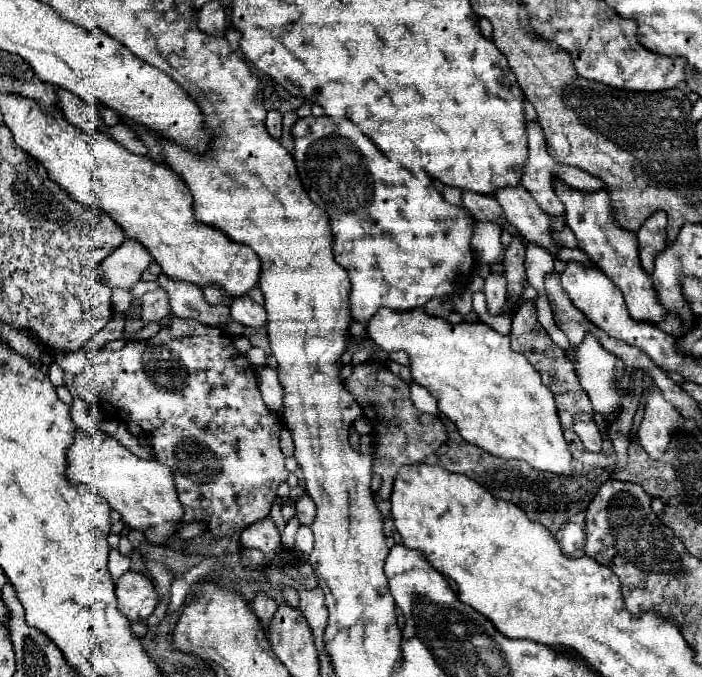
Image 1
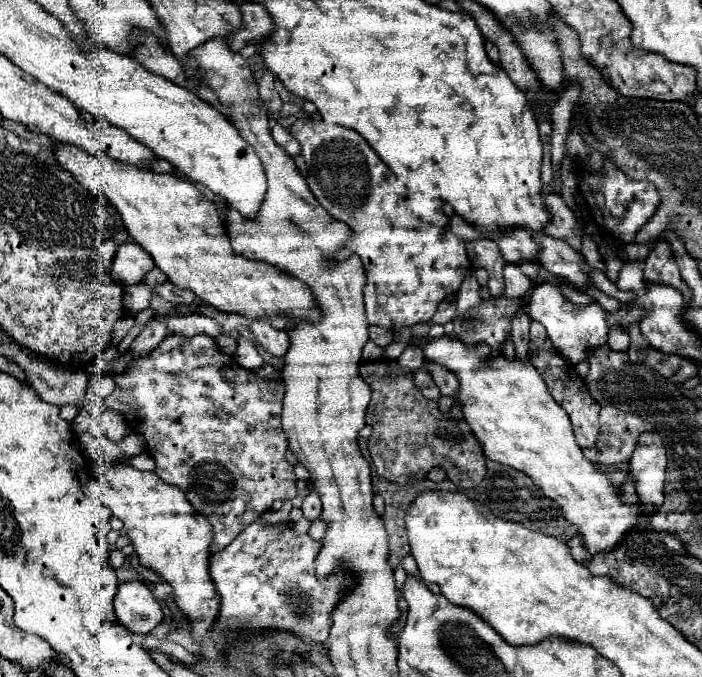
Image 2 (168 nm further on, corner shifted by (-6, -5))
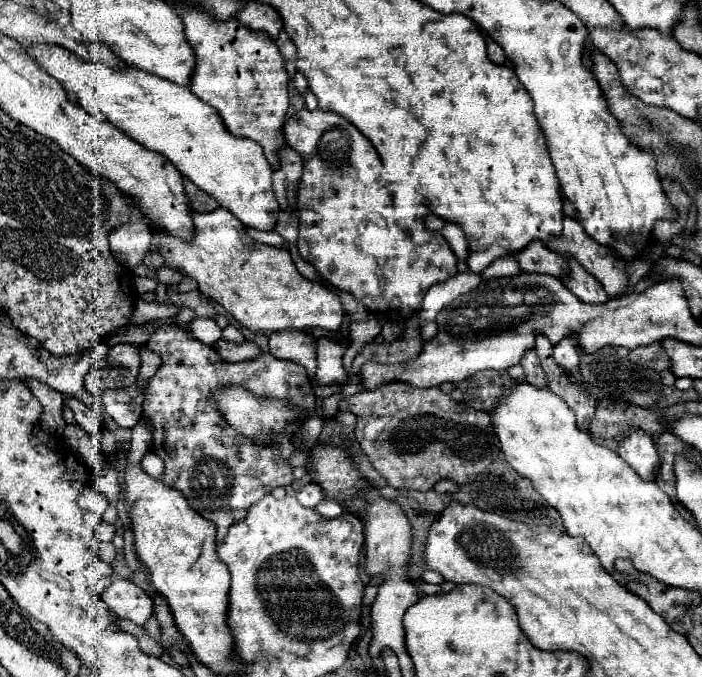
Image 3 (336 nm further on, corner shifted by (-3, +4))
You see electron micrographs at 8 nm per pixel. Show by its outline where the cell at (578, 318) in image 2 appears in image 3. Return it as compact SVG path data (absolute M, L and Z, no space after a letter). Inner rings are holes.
M566 338L564 342L560 342L556 348L554 348L554 360L558 366L564 366L564 368L576 368L580 364L580 346L576 346L576 340L574 338Z

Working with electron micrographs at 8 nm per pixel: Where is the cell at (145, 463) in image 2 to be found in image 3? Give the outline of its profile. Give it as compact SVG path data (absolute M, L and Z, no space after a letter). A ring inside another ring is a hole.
M150 450L148 456L142 458L142 470L144 470L148 476L152 476L152 478L160 478L162 472L164 472L164 462L162 462L162 458L160 458L156 452Z

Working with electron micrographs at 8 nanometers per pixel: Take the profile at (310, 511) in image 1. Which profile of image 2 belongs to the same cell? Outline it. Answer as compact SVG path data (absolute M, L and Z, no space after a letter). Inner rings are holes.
M311 491L305 499L303 499L303 515L307 519L319 519L321 517L321 503L319 503L319 495L315 495L315 491Z

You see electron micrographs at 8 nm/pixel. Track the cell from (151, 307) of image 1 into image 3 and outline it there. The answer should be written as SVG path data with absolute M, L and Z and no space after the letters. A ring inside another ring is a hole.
M118 344L100 358L86 374L84 386L94 396L102 396L108 388L124 388L136 380L140 370L140 348L132 344Z

